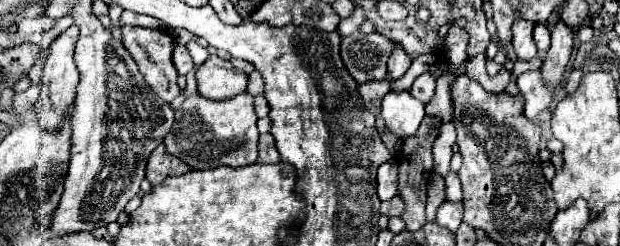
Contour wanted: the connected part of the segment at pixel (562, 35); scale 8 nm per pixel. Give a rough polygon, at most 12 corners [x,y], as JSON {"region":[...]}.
{"region":[[558,18],[542,64],[546,84],[560,90],[574,32]]}

